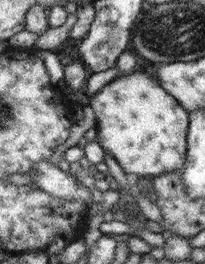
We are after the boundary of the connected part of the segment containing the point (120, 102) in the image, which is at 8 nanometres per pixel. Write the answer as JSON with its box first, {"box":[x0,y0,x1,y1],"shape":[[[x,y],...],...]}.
{"box":[86,71,189,178],"shape":[[[134,71],[108,82],[95,94],[86,97],[87,105],[95,116],[96,142],[110,154],[123,172],[130,178],[147,177],[181,170],[186,162],[186,132],[189,130],[189,114],[178,104],[155,78],[143,71]]]}

